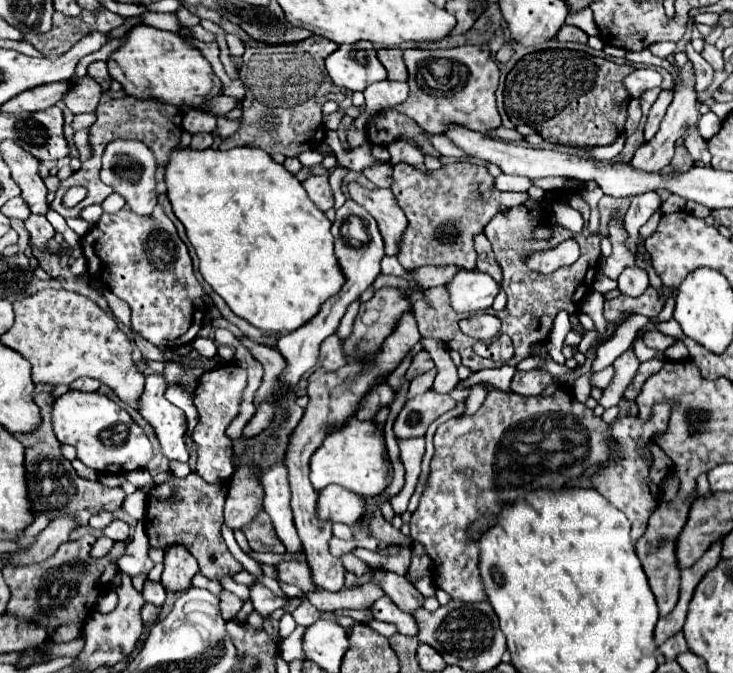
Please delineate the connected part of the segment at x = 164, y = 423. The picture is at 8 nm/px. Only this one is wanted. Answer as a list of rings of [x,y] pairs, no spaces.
[[[146,376],[146,388],[140,396],[140,414],[154,428],[160,442],[160,452],[168,460],[188,462],[188,450],[184,444],[186,414],[164,398],[166,382],[162,376]]]

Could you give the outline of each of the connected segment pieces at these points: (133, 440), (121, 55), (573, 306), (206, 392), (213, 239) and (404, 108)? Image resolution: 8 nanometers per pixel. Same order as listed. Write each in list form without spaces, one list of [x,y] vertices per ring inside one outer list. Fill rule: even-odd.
[[[72,390],[56,398],[52,408],[52,422],[56,438],[74,446],[76,458],[100,474],[126,474],[138,468],[146,468],[146,464],[152,460],[152,444],[144,430],[126,414],[126,410],[98,392],[86,394]]]
[[[138,24],[126,34],[126,44],[110,56],[108,70],[128,96],[140,100],[158,100],[162,104],[204,110],[208,100],[222,94],[222,82],[196,48],[192,48],[180,34],[146,24]]]
[[[602,196],[598,202],[598,210],[600,210],[600,234],[592,234],[588,228],[584,228],[580,234],[574,234],[566,228],[554,226],[550,224],[548,216],[550,216],[550,206],[548,202],[530,202],[530,204],[522,204],[512,208],[506,214],[496,214],[488,226],[484,228],[486,238],[492,242],[494,248],[494,256],[498,266],[502,268],[502,282],[500,286],[504,288],[504,292],[508,294],[508,304],[502,312],[488,312],[500,318],[502,326],[500,332],[508,334],[514,340],[516,346],[516,354],[514,358],[508,362],[510,366],[518,366],[524,358],[532,356],[532,346],[536,344],[544,344],[546,338],[550,336],[552,328],[554,328],[554,318],[560,310],[566,310],[568,314],[576,314],[580,312],[580,304],[582,298],[592,290],[592,282],[596,278],[596,274],[600,272],[600,240],[610,236],[608,234],[608,222],[614,216],[614,212],[626,212],[630,204],[630,198],[606,198]],[[540,224],[550,224],[554,230],[554,238],[552,240],[532,240],[530,234],[536,226]],[[574,238],[580,244],[580,258],[572,264],[572,266],[562,266],[562,270],[556,270],[554,274],[546,276],[540,272],[532,272],[526,266],[526,254],[530,252],[540,252],[542,248],[550,250],[554,244],[558,246],[560,242]]]
[[[226,364],[216,370],[208,370],[200,376],[194,390],[194,404],[198,408],[200,420],[194,428],[194,442],[198,444],[198,470],[196,474],[210,484],[226,484],[230,478],[230,458],[232,440],[226,438],[224,430],[234,420],[240,410],[240,394],[246,388],[246,370],[238,364]]]
[[[232,148],[232,150],[172,150],[172,160],[166,166],[166,184],[168,184],[168,198],[170,204],[174,208],[176,218],[184,224],[188,240],[192,242],[192,246],[196,248],[198,260],[200,260],[200,274],[202,278],[212,286],[212,290],[216,294],[220,294],[224,298],[224,302],[230,306],[230,310],[240,318],[244,318],[251,325],[264,331],[270,332],[292,332],[298,330],[300,326],[304,326],[308,320],[312,320],[320,306],[332,298],[334,294],[340,292],[340,288],[344,286],[346,278],[342,274],[342,268],[334,256],[334,238],[330,234],[330,220],[324,216],[322,210],[318,210],[314,206],[314,202],[310,202],[306,190],[302,188],[302,184],[296,180],[294,174],[290,174],[282,164],[276,164],[264,150],[258,148]]]
[[[460,46],[460,48],[450,48],[450,50],[404,50],[404,62],[410,72],[410,96],[402,106],[396,106],[396,110],[410,116],[422,130],[426,130],[426,134],[444,134],[450,126],[464,126],[464,128],[476,130],[476,132],[486,132],[486,130],[494,130],[500,126],[500,114],[496,110],[496,96],[494,96],[498,78],[500,78],[500,70],[498,70],[496,62],[490,58],[488,46]]]

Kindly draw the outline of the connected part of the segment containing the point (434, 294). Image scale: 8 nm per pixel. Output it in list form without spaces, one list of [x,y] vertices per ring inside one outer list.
[[[438,286],[438,290],[426,290],[424,298],[414,302],[414,316],[422,336],[438,338],[444,344],[448,344],[450,350],[458,350],[462,362],[476,362],[468,364],[472,372],[482,368],[494,368],[486,360],[470,360],[468,350],[472,348],[474,338],[462,334],[462,330],[458,328],[458,322],[466,318],[466,314],[454,312],[454,308],[450,306],[448,290],[444,286]]]

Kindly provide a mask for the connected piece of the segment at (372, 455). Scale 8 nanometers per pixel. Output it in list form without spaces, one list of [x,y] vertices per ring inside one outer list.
[[[350,418],[350,424],[338,432],[326,436],[324,444],[314,452],[310,460],[310,482],[316,492],[328,484],[338,484],[360,496],[380,496],[388,486],[388,458],[384,430],[374,422],[360,422]]]

